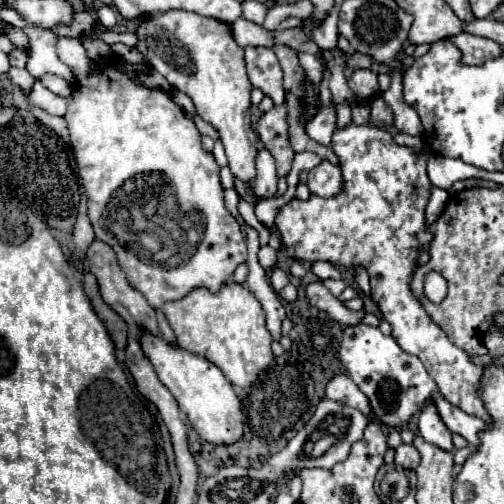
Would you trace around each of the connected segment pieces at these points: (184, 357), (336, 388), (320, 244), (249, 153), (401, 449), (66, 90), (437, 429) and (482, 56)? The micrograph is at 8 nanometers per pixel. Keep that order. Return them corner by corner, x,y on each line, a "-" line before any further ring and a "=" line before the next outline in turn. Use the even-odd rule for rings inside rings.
142,331
140,337
146,357
152,361
158,379
168,387
168,391
178,401
178,407
186,413
194,431
208,443
214,445
234,445
244,435
244,413
238,395
234,393
230,381
224,373
204,357
188,353
184,349
168,345
162,337
154,337
=
332,377
332,381
326,387
326,397
332,401
338,401
342,405
348,405
352,409
358,409
364,415
372,413
372,407
368,403
368,397
354,385
350,377
=
350,123
346,127
336,129
332,135
330,147
340,157
342,177
346,183
344,191
330,199
322,199
316,195
312,195
308,201
294,199
290,205
286,205
280,211
280,215
276,217
276,229
282,235
282,243
288,255
300,261
308,261
308,263
328,261
334,265
354,265
354,267
364,265
372,281
372,299
380,307
384,319
392,325
392,337
396,339
396,343
406,353
416,355
424,363
426,371
436,381
446,401
460,407
468,415
476,415
490,423
492,419
476,395
480,387
480,379
482,379
482,367
474,365
470,361
470,355
466,355
446,337
446,333
426,315
426,311
416,301
410,289
412,271
416,267
418,253
422,247
428,247
432,239
426,227
426,217
424,217
424,209
426,209
426,203
430,199
430,189
432,189
430,179
426,175
426,163
428,163
430,151
422,149
420,153
414,153
410,147
396,145
392,135
384,127
376,127
370,123
366,125
=
166,11
140,19
136,35
138,51
152,61
174,89
188,95
194,101
196,113
220,133
228,167
236,179
244,183
254,181
258,135
250,121
252,85
244,67
244,49
234,41
230,27
190,11
=
398,445
396,447
396,459
394,459
398,465
402,465
404,469
416,469
418,463
420,463
420,453
416,451
414,445
=
46,73
46,75
42,77
42,85
48,87
52,93
62,95
62,97
68,97
68,95
72,93
72,85
70,85
68,81
64,81
62,77
54,75
54,73
=
428,403
422,413
420,413
420,423
418,423
418,433
424,441
444,449
444,451
454,451
452,445
452,433
448,431
448,427
442,423
440,415
436,413
434,403
=
460,33
456,37
452,37
452,41
460,47
460,51
464,53
464,63
466,65
480,65
486,63
488,59
496,59
502,55
502,47
486,37
476,37
470,33

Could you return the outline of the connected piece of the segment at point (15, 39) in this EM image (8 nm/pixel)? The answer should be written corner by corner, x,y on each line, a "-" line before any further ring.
8,25
8,39
16,45
16,47
20,47
22,51
28,51
28,37
26,37
26,33
24,31
20,31
20,29
16,29
16,27
12,27
12,25

